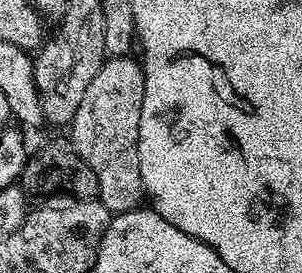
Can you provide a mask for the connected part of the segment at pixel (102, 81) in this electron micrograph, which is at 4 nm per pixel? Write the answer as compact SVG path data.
M107 57L92 84L88 84L88 92L84 92L84 100L80 100L80 108L76 108L76 116L68 127L75 155L96 172L97 201L102 202L111 215L137 210L144 202L138 155L144 72L141 61L132 57Z

